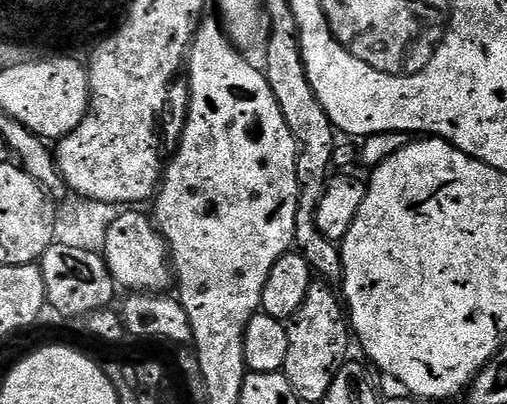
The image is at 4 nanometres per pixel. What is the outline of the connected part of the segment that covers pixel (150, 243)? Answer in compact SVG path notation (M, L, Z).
M124 210L119 213L116 221L110 226L106 234L102 249L104 261L108 263L108 269L112 271L112 279L121 289L132 292L160 292L163 284L170 280L170 253L164 243L164 237L157 230L155 223L148 220L140 213L140 210Z

